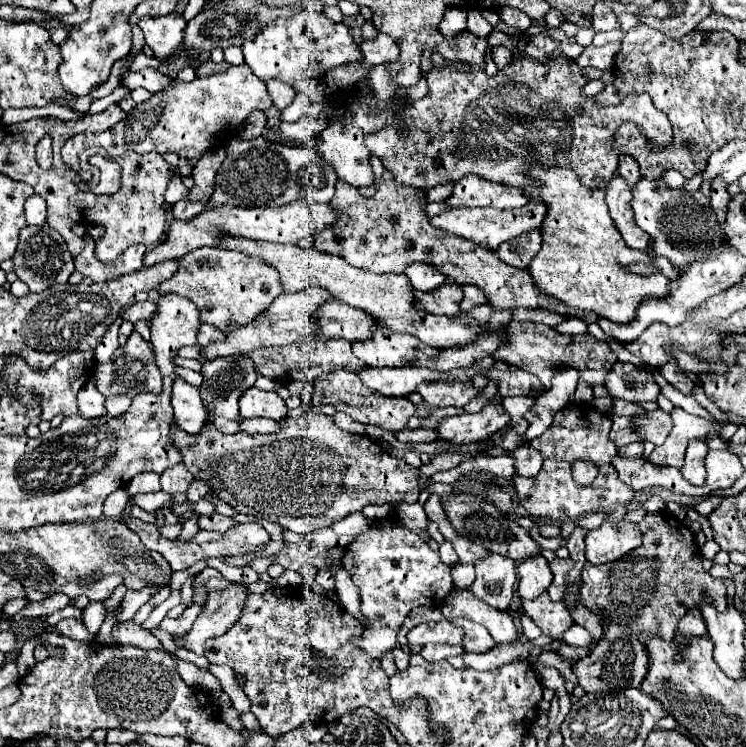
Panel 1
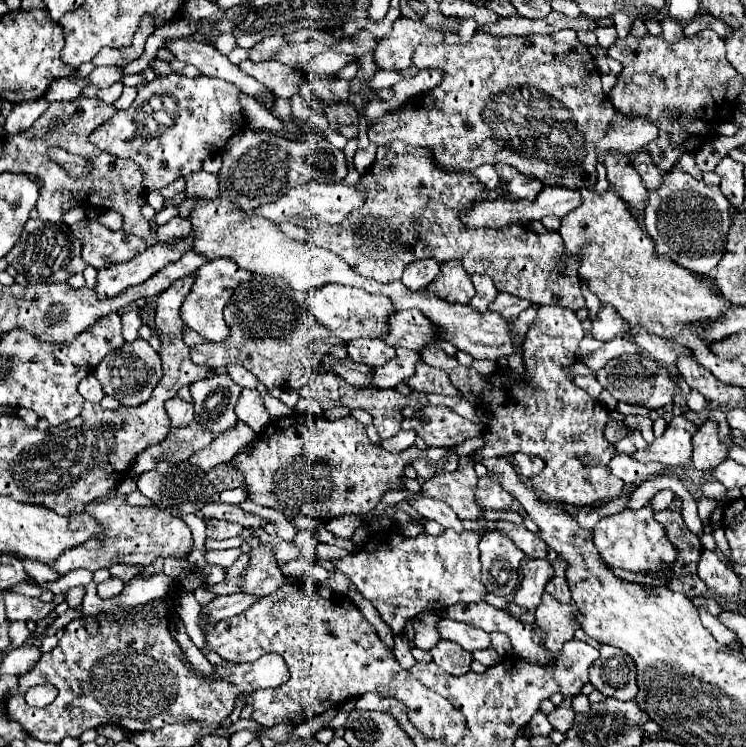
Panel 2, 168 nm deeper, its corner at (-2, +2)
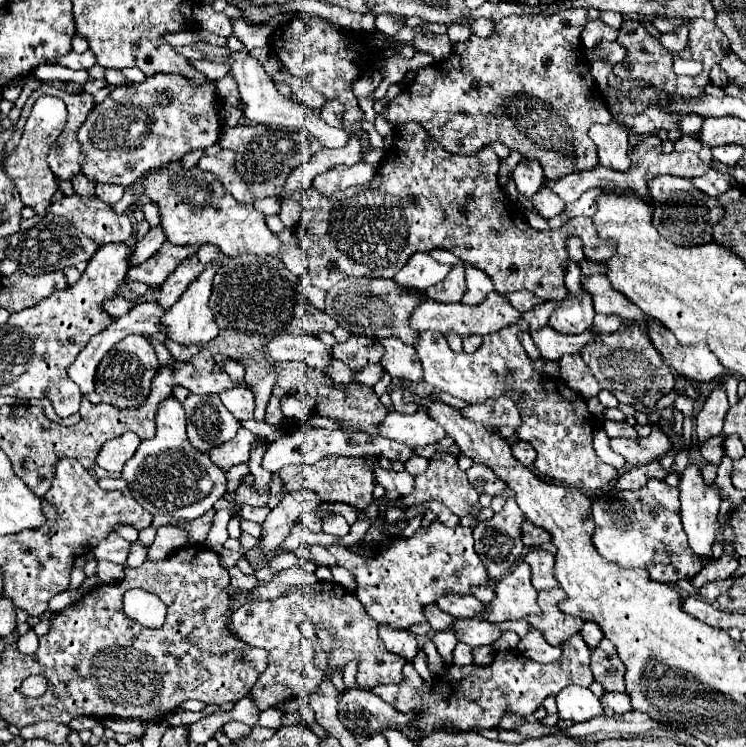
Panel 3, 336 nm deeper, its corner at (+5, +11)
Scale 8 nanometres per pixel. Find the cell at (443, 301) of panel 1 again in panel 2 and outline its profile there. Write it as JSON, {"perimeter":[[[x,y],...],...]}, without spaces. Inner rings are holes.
{"perimeter":[[[447,261],[441,267],[441,273],[433,279],[433,283],[427,289],[441,297],[443,301],[461,305],[467,305],[475,295],[471,277],[461,269],[459,261]]]}

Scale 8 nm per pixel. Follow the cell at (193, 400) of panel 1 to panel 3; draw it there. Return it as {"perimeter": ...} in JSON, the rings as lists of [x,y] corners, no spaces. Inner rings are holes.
{"perimeter":[[[166,398],[162,402],[162,408],[158,408],[156,416],[156,436],[150,440],[142,440],[138,446],[136,454],[124,464],[122,468],[122,478],[128,482],[128,488],[132,496],[138,500],[142,508],[146,508],[150,514],[166,514],[166,516],[176,516],[176,518],[186,518],[194,520],[204,516],[224,494],[226,490],[226,474],[220,470],[216,464],[210,462],[210,458],[202,452],[196,452],[192,444],[186,438],[186,416],[184,408],[176,398]]]}

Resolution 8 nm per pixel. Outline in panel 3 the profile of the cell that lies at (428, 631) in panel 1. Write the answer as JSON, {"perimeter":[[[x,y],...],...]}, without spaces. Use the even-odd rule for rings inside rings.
{"perimeter":[[[466,618],[466,620],[454,620],[454,632],[456,638],[468,646],[482,646],[482,644],[494,644],[502,632],[494,624],[486,624],[480,618]]]}

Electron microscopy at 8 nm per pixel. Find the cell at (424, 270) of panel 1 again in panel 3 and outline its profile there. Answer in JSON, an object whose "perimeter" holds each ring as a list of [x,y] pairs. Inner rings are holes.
{"perimeter":[[[420,252],[406,262],[406,266],[394,276],[394,280],[410,288],[426,290],[428,286],[438,284],[444,276],[446,276],[446,266],[434,262],[434,258],[428,256],[426,252]]]}

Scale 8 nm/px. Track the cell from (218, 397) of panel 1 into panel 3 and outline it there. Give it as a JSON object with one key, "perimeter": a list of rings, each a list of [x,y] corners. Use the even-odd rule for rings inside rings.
{"perimeter":[[[188,394],[184,400],[188,440],[196,450],[208,452],[230,442],[240,422],[220,404],[218,394]]]}

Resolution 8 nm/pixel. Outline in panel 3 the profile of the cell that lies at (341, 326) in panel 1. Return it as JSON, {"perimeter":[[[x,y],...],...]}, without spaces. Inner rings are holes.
{"perimeter":[[[490,292],[486,296],[486,300],[482,304],[476,306],[466,306],[466,304],[442,304],[442,302],[434,302],[428,300],[424,304],[418,306],[418,312],[414,312],[414,316],[410,318],[414,330],[438,330],[442,334],[448,334],[450,330],[454,330],[458,336],[468,336],[468,334],[480,334],[486,336],[490,332],[498,332],[504,326],[516,324],[522,318],[522,312],[518,312],[502,294],[498,292]]]}

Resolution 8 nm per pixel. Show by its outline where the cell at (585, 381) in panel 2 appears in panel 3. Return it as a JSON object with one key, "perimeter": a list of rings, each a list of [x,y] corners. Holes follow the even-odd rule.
{"perimeter":[[[566,354],[560,360],[562,380],[568,388],[572,388],[576,394],[584,398],[592,398],[600,392],[600,384],[592,376],[588,364],[580,358],[580,354]]]}

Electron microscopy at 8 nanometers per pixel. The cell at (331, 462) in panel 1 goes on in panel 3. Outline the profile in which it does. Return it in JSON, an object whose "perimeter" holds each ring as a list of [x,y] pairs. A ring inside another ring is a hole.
{"perimeter":[[[326,456],[314,466],[286,466],[278,474],[284,480],[284,488],[288,492],[296,492],[298,488],[310,488],[324,502],[342,502],[342,504],[350,504],[358,510],[364,510],[374,500],[374,496],[372,496],[374,476],[372,476],[372,468],[366,458]]]}

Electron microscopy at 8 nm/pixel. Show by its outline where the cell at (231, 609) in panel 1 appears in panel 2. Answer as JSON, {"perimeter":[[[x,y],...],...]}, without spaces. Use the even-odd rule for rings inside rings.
{"perimeter":[[[263,545],[251,551],[249,555],[249,565],[241,573],[241,583],[239,583],[239,593],[255,595],[255,597],[265,597],[279,589],[285,583],[283,573],[279,571],[279,565],[271,551]]]}

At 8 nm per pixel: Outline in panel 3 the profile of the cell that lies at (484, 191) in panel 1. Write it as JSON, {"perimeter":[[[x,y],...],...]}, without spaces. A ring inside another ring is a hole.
{"perimeter":[[[522,160],[514,168],[514,182],[520,196],[532,198],[538,192],[538,188],[544,184],[544,170],[534,160]]]}

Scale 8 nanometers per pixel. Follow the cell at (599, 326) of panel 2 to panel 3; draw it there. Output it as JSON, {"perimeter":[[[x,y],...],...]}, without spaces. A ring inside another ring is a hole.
{"perimeter":[[[568,292],[560,302],[558,312],[552,312],[548,326],[560,334],[582,334],[592,326],[592,318],[594,306],[590,296],[586,296],[586,292],[578,292],[576,296]]]}

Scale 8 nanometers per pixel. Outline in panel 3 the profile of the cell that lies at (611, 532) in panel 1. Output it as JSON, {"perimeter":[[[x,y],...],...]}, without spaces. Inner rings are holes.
{"perimeter":[[[648,480],[648,484],[642,486],[640,490],[622,490],[622,492],[608,490],[606,494],[600,494],[592,502],[592,516],[596,522],[592,542],[606,560],[622,564],[622,568],[646,568],[650,572],[650,578],[656,582],[678,584],[680,580],[692,580],[712,558],[704,560],[702,556],[696,556],[690,550],[686,532],[678,516],[678,504],[680,504],[678,488],[668,486],[664,480]]]}

